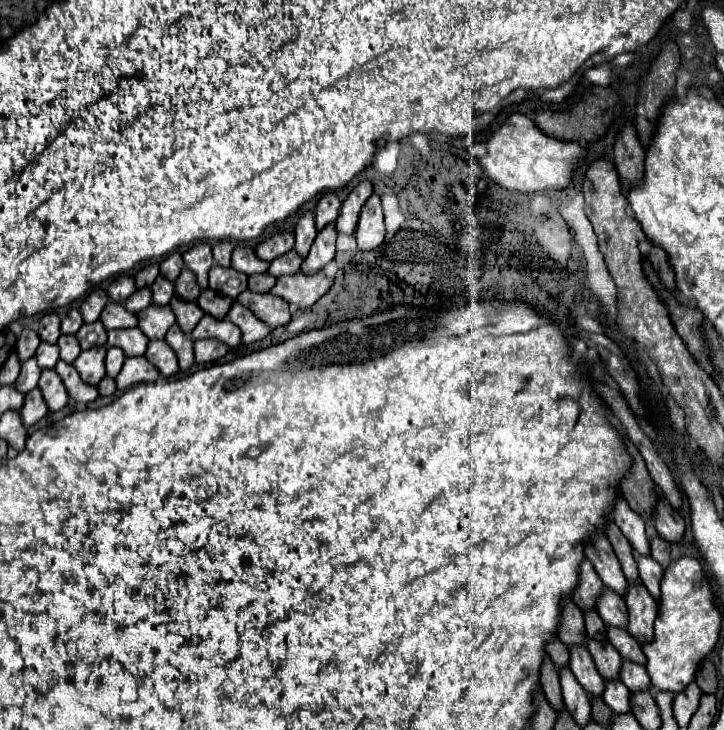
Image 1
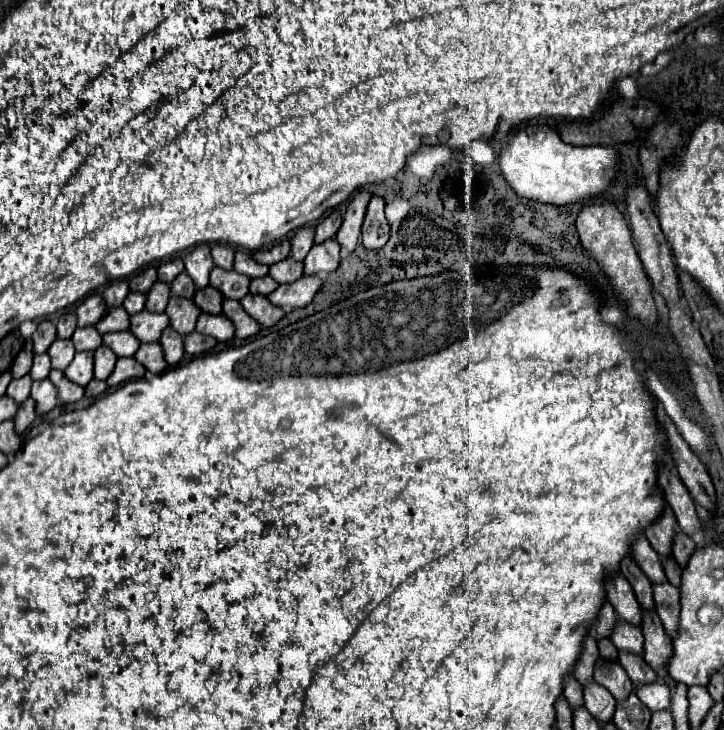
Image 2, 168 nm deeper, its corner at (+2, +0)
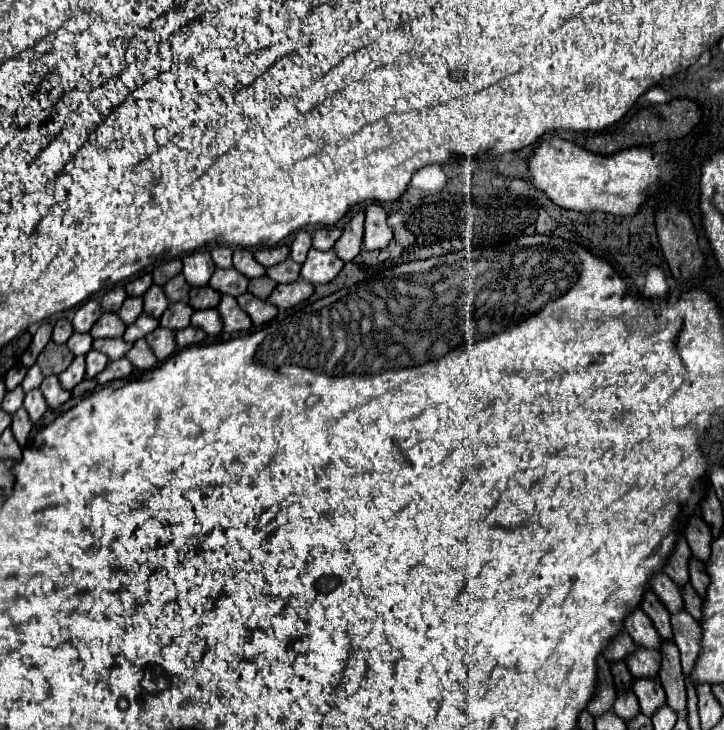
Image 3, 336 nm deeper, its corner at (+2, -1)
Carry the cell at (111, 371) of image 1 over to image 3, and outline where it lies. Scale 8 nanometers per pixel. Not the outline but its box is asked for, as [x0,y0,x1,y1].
[85,350,107,378]

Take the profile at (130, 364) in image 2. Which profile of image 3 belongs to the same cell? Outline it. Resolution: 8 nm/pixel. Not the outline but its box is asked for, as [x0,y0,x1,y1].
[95,358,133,384]

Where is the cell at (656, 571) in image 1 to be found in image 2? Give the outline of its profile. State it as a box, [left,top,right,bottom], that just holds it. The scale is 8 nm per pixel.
[653,581,679,631]

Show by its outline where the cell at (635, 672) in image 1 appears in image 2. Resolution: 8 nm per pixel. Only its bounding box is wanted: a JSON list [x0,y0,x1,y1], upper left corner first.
[633,679,669,711]

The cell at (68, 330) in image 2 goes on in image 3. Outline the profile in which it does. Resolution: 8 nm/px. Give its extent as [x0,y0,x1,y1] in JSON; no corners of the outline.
[53,318,73,344]

